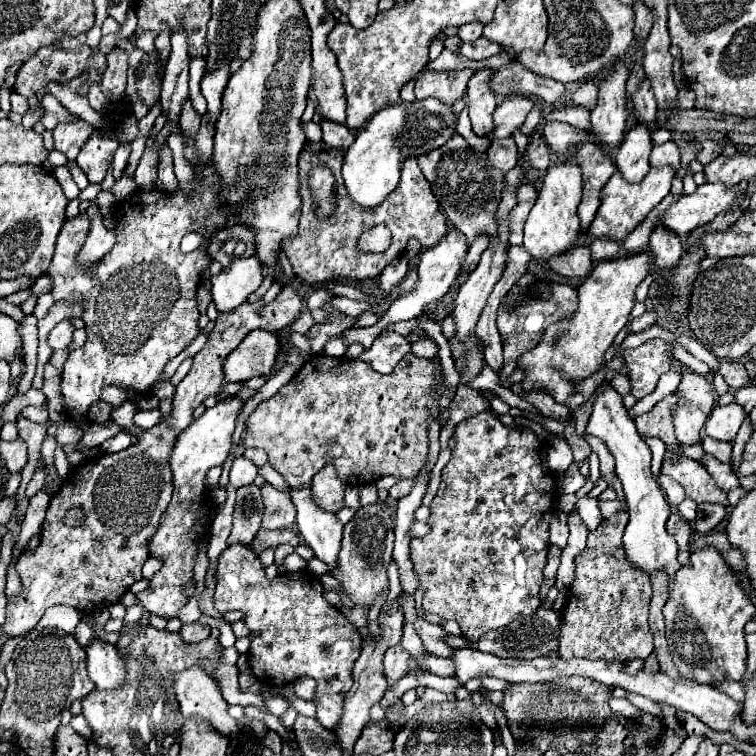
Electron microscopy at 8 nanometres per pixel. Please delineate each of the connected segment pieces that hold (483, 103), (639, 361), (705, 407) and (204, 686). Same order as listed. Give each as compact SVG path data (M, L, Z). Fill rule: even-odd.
M479 70L469 80L469 118L473 124L473 134L479 138L487 138L493 132L493 112L497 108L497 100L493 90L489 88L489 70Z
M649 340L639 348L625 350L623 358L629 366L629 380L633 384L631 394L635 398L651 394L659 376L671 368L671 358L667 356L667 344L663 340Z
M681 372L677 390L681 398L671 408L675 436L681 444L697 444L701 440L701 428L713 410L715 392L709 380L695 372Z
M191 666L173 674L173 690L179 702L179 710L185 718L205 718L219 732L227 736L237 734L237 720L229 716L227 702L221 696L215 680L199 666Z

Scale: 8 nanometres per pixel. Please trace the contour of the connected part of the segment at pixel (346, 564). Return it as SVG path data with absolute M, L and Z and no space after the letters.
M383 502L361 506L353 516L353 520L345 524L343 544L337 556L335 578L345 588L345 594L351 598L353 606L371 608L379 598L379 594L389 588L387 566L391 564L391 554L393 554L393 528L395 528L395 518Z

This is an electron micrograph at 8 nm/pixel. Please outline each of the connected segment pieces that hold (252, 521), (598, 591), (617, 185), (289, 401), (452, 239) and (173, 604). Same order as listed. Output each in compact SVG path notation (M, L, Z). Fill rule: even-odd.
M255 484L237 490L237 502L233 512L233 530L227 544L251 544L253 536L261 528L263 500Z
M619 512L601 522L595 532L589 532L585 550L575 556L575 582L569 586L569 600L563 608L561 636L559 636L559 656L563 660L587 658L587 660L607 660L607 662L625 662L633 658L647 658L653 652L653 636L647 624L649 604L651 602L651 580L639 568L627 562L623 548L623 532L629 522L627 512Z
M651 168L649 174L643 178L643 182L629 184L627 180L621 178L621 174L615 172L611 180L605 184L605 188L601 190L601 204L589 226L589 234L593 238L609 238L615 242L623 242L627 234L635 230L645 220L645 216L669 194L673 176L675 172L671 168L659 168L659 170Z
M317 354L317 356L311 356L303 368L293 376L293 380L283 386L273 398L269 400L263 400L255 412L247 418L247 428L245 428L245 438L243 438L243 444L249 448L263 448L267 454L269 454L269 464L285 478L285 482L291 486L291 488L297 488L297 486L305 486L305 484L311 484L311 478L327 464L327 446L329 444L339 444L343 446L343 454L339 458L333 460L333 466L337 470L337 474L341 476L341 480L347 484L347 486L365 486L365 484L371 484L371 482L377 482L381 476L395 476L395 478L413 478L419 468L425 464L427 460L427 416L437 416L439 412L439 400L443 396L443 384L439 388L435 388L435 362L433 360L421 360L413 354L407 354L391 374L379 374L375 372L373 368L369 368L369 364L361 362L361 360L349 360L349 358L329 358L325 354Z
M449 228L447 234L439 240L437 246L433 246L433 248L429 248L429 250L425 250L421 254L421 262L419 262L419 286L409 296L399 296L395 302L391 302L391 306L385 312L385 316L381 316L375 325L365 328L350 328L343 331L342 336L346 339L347 347L360 343L365 349L369 349L375 338L379 336L387 324L401 322L401 320L411 320L411 318L423 314L423 306L425 304L429 304L433 300L441 300L447 294L447 290L453 286L455 278L459 276L459 272L461 272L461 268L465 264L467 250L469 250L469 246L465 242L465 236L457 228Z
M227 398L219 400L213 408L207 408L201 418L193 420L193 424L181 432L177 438L177 444L171 452L171 470L173 470L173 498L167 508L167 512L161 516L161 524L153 540L149 542L149 552L155 558L161 558L165 564L163 568L151 578L151 584L147 590L137 594L141 604L155 616L163 618L175 618L179 608L187 604L187 596L183 594L183 588L187 582L193 580L193 558L197 550L209 540L209 518L207 512L211 512L211 502L205 502L205 474L213 466L221 466L233 446L233 430L235 430L235 416L243 408L241 398Z

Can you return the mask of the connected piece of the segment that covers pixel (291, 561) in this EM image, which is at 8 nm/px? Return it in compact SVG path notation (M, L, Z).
M289 554L285 558L285 564L283 566L287 568L287 572L299 572L299 570L305 570L307 568L307 562L301 556L297 556L297 554Z

